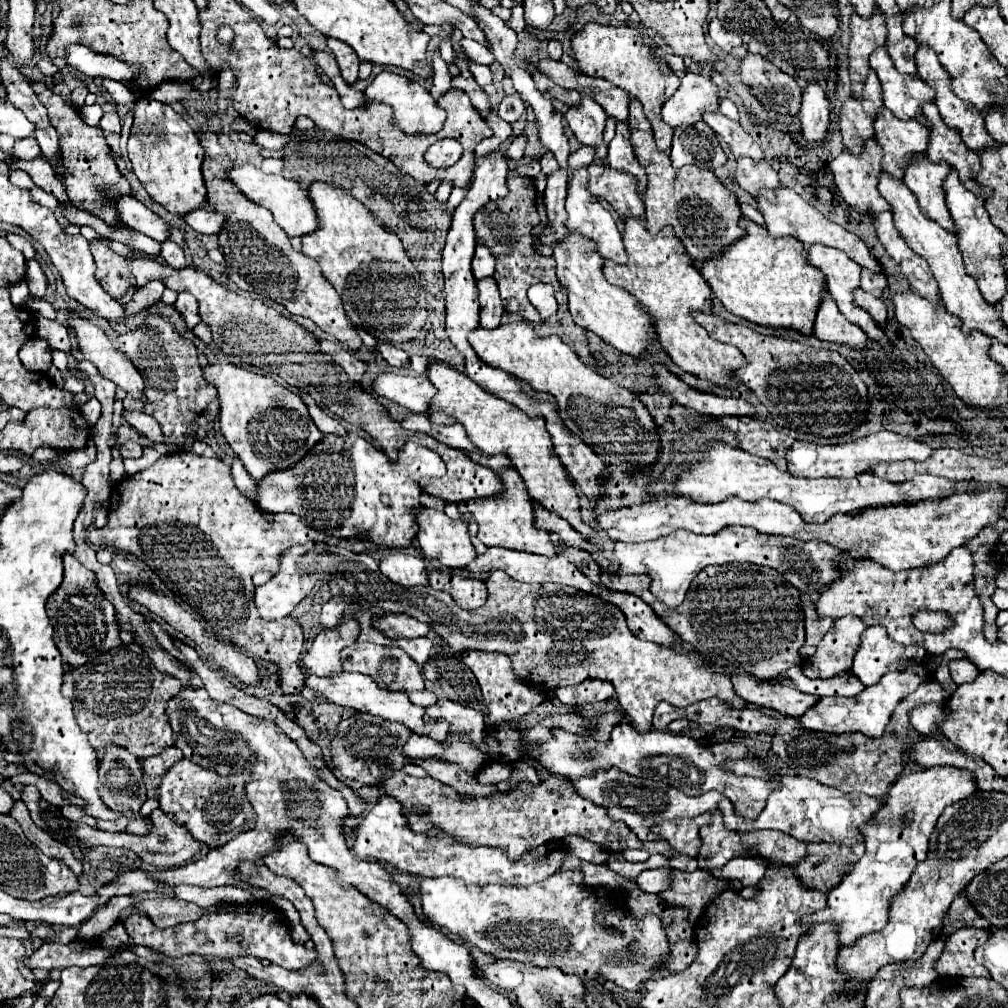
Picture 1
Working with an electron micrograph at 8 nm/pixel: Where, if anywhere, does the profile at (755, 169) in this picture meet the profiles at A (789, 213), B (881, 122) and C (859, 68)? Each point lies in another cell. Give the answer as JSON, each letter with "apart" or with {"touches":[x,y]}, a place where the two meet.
{"A":{"touches":[768,196]},"B":"apart","C":"apart"}

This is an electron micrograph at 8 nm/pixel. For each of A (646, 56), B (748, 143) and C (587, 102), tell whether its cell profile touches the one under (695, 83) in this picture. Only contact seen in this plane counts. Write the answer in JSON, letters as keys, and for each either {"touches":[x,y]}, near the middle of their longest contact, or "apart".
{"A":{"touches":[664,102]},"B":{"touches":[707,111]},"C":"apart"}

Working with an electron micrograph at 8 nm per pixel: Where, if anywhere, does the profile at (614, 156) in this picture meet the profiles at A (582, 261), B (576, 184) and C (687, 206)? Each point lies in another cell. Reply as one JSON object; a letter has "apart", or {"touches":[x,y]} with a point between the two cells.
{"A":"apart","B":"apart","C":{"touches":[645,176]}}

